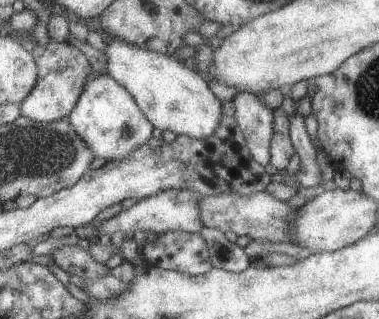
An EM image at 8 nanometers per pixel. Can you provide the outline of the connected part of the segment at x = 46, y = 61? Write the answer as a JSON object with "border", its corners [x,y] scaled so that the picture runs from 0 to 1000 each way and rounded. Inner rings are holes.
{"border":[[[84,107],[47,110],[55,129],[82,154],[84,169],[103,191],[106,251],[92,285],[61,320],[61,361],[95,382],[140,386],[164,373],[179,373],[198,348],[222,295],[227,245],[248,232],[237,182],[187,132],[153,132],[132,119],[121,144],[111,144]]]}

